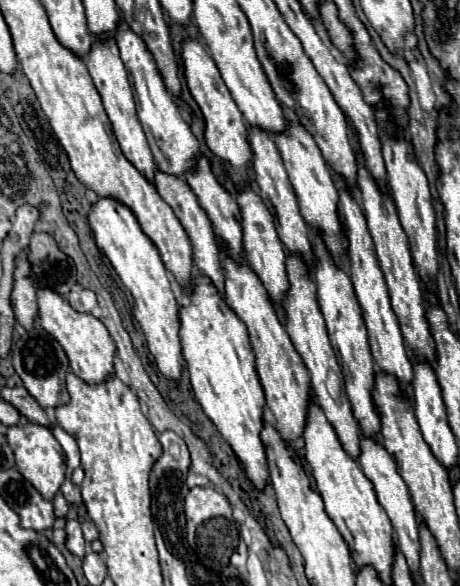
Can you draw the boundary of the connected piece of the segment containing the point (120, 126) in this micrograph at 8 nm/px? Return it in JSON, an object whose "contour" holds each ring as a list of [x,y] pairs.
{"contour":[[[107,39],[107,41],[95,41],[93,43],[93,49],[91,53],[87,55],[87,61],[85,61],[87,69],[89,69],[89,75],[103,99],[103,107],[107,111],[107,117],[113,125],[113,133],[115,133],[115,139],[123,151],[123,155],[139,169],[139,173],[149,181],[153,183],[153,177],[155,177],[155,161],[153,161],[153,155],[149,153],[149,145],[145,141],[145,133],[141,129],[141,123],[137,119],[137,111],[135,111],[135,101],[133,101],[133,91],[131,91],[131,85],[129,85],[129,79],[127,79],[127,73],[125,73],[125,65],[119,57],[119,49],[117,49],[117,43],[113,39]]]}

